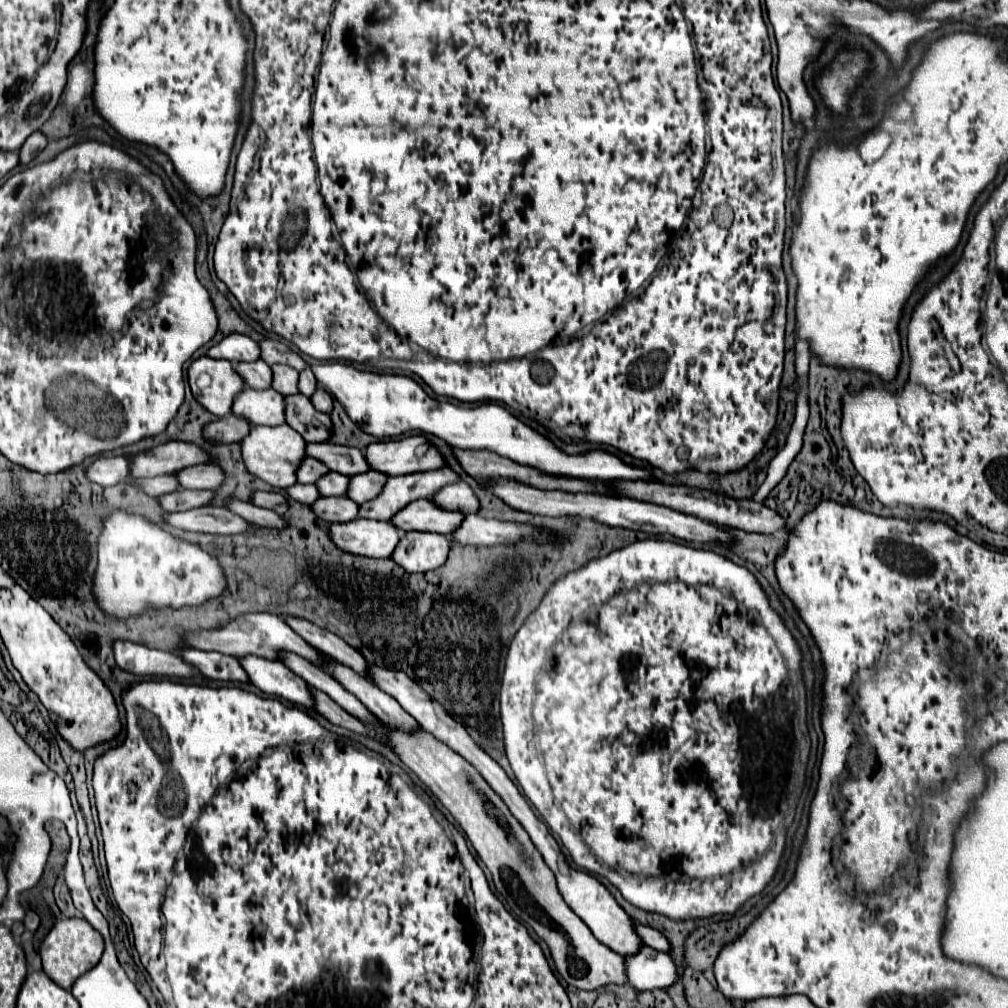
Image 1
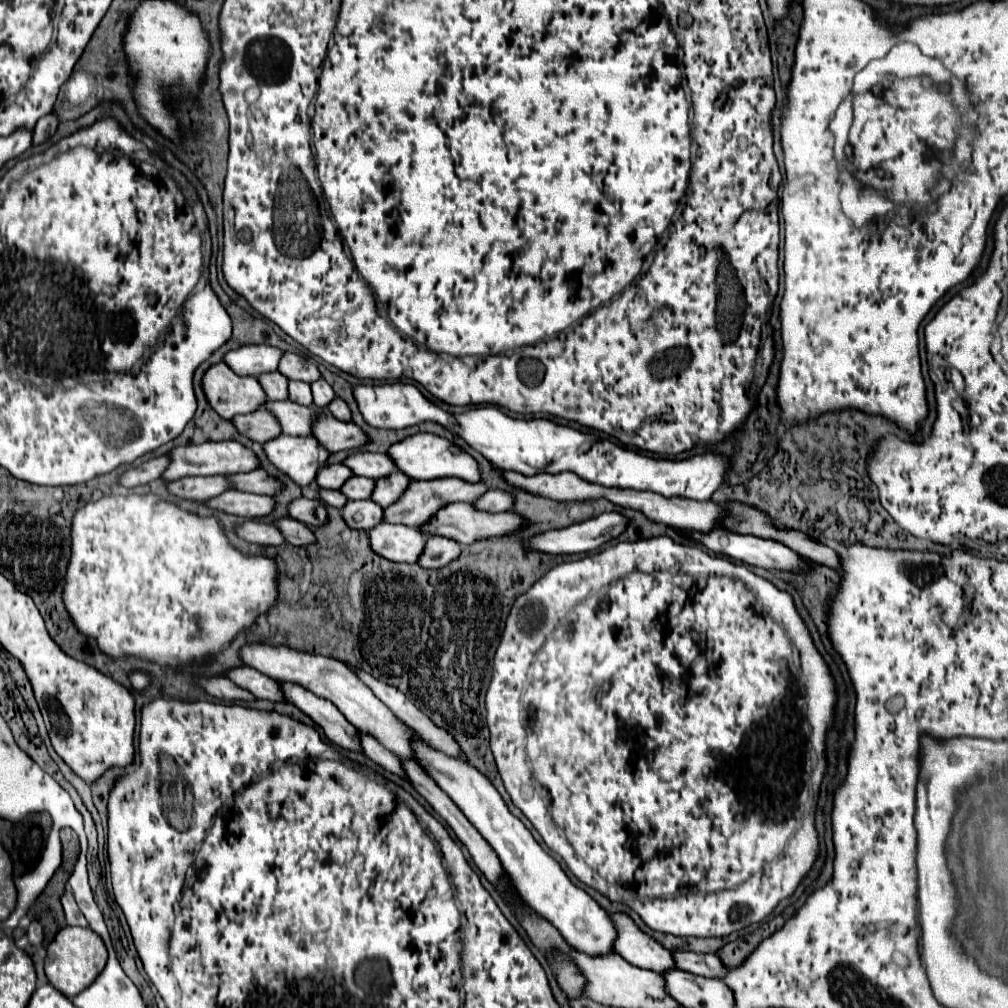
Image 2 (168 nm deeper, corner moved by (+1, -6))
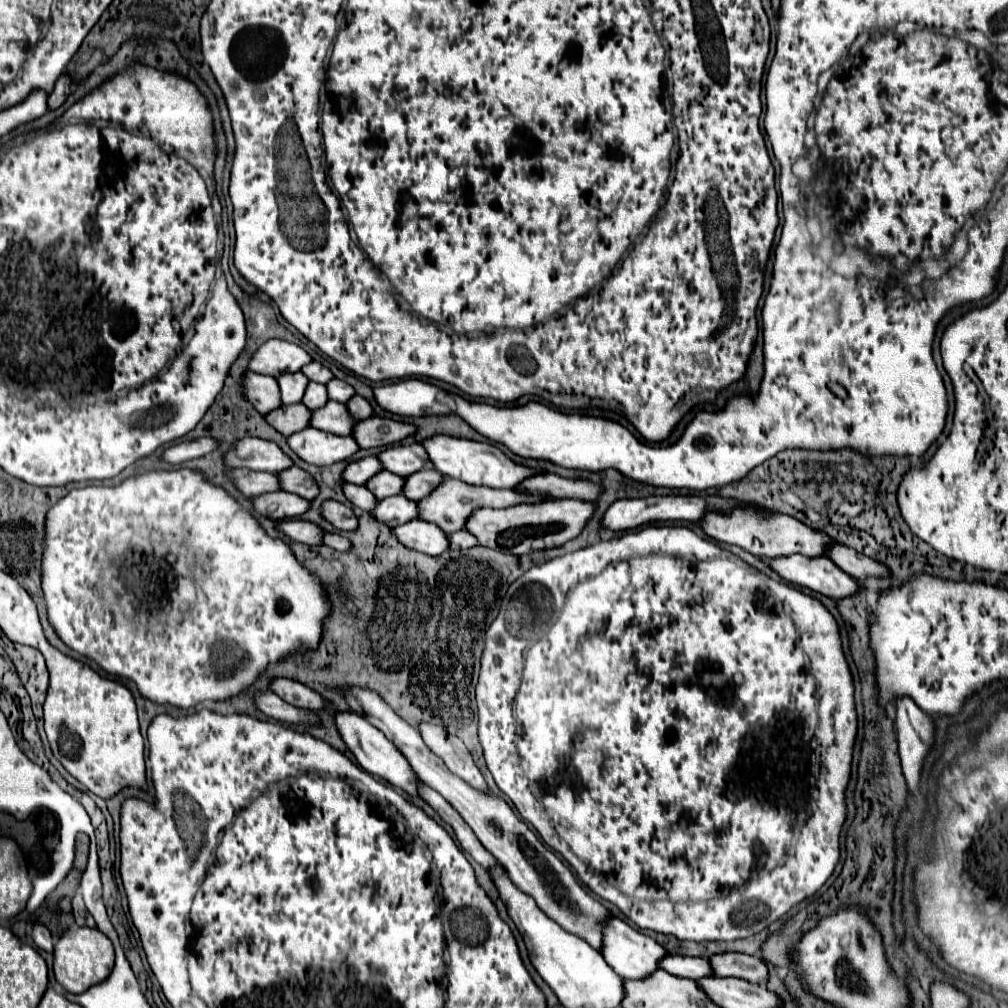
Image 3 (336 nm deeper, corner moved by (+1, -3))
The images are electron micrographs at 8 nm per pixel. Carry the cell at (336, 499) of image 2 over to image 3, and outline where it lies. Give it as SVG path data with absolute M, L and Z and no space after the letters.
M345 483L343 485L345 497L359 509L363 511L373 511L377 505L377 497L365 487L365 485L353 485L353 483Z

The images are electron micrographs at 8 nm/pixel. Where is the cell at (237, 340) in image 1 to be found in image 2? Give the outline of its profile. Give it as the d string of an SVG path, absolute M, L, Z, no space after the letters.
M247 344L225 354L225 364L241 376L259 376L263 372L277 370L281 350L267 344Z

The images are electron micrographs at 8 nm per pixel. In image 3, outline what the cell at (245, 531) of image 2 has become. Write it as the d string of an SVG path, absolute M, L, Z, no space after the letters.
M295 519L295 521L287 521L287 523L279 523L279 529L295 541L301 541L307 545L323 545L325 531L317 523Z

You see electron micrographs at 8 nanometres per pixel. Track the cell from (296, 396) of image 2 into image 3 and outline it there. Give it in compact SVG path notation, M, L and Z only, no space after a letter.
M311 381L309 387L307 387L307 391L305 391L303 403L305 403L309 409L319 409L319 407L323 407L327 401L329 401L329 397L327 397L325 385Z

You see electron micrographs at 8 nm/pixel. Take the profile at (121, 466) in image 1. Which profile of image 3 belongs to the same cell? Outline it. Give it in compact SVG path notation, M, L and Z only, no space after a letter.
M201 437L201 439L193 439L193 441L183 441L183 443L177 443L173 447L169 447L165 453L163 453L163 459L167 463L173 463L173 465L181 465L189 459L195 459L195 457L201 457L201 455L207 455L211 451L217 449L217 439L211 439L211 437Z

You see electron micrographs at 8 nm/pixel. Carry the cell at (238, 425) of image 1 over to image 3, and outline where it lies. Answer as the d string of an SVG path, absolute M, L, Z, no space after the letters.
M303 403L297 405L283 405L275 411L271 411L265 419L283 435L293 435L297 431L303 431L309 427L311 421L311 409L305 409Z

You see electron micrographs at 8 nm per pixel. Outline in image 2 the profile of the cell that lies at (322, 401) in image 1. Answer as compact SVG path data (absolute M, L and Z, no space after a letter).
M333 398L327 404L327 408L329 408L329 414L333 414L337 420L341 420L341 422L349 422L351 420L351 412L349 412L347 404L341 398Z

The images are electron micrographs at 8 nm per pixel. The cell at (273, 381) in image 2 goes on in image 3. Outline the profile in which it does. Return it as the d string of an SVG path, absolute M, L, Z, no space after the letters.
M285 373L283 377L277 377L279 389L281 389L281 401L283 405L301 403L301 397L305 395L309 377L305 373Z

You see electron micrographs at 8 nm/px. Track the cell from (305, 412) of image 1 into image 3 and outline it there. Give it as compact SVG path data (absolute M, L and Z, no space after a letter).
M369 417L355 425L353 437L361 449L369 449L369 447L383 447L397 443L405 437L415 435L415 431L417 427L411 423L403 423L387 417Z

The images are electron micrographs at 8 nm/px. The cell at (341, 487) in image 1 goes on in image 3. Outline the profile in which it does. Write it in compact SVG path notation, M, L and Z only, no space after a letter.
M383 471L383 473L377 473L375 477L371 477L367 487L373 493L377 493L377 499L385 499L385 497L391 497L391 495L401 495L401 489L405 487L405 477Z

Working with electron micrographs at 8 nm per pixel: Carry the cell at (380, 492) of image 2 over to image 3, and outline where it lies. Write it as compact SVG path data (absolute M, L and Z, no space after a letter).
M423 469L407 477L403 495L413 501L421 501L421 497L427 497L429 493L433 493L433 489L437 489L437 485L441 485L443 479L445 475L437 473L437 469Z

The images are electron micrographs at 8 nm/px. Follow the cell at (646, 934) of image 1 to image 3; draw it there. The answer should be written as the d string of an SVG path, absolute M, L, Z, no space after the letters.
M721 953L709 957L715 977L739 977L751 983L765 985L769 981L769 969L767 965L753 955L743 953Z

